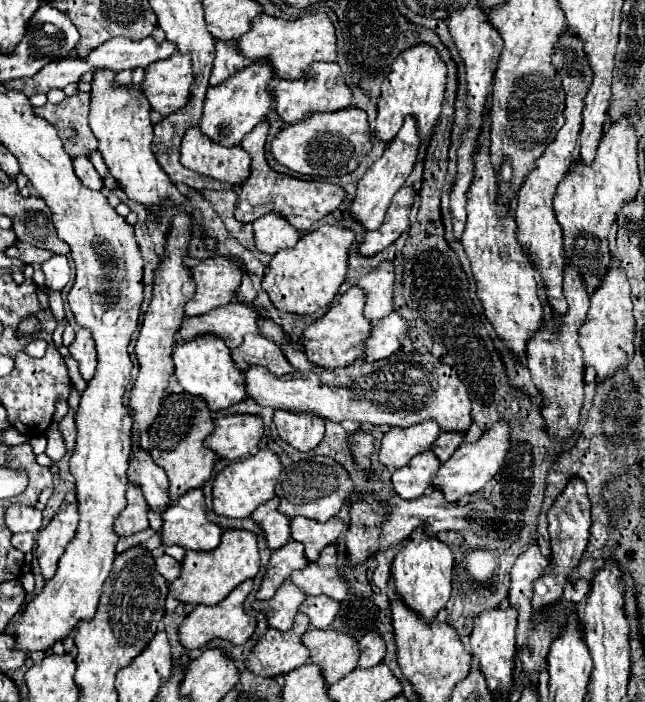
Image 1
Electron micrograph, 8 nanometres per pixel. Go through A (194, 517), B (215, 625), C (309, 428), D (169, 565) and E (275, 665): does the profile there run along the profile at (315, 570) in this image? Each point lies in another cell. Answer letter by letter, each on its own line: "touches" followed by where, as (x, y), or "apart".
A: apart
B: apart
C: apart
D: apart
E: apart

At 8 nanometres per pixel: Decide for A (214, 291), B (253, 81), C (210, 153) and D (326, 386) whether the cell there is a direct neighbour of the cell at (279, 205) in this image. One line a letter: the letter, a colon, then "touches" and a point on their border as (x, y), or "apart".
A: apart
B: touches (250, 131)
C: touches (250, 162)
D: apart

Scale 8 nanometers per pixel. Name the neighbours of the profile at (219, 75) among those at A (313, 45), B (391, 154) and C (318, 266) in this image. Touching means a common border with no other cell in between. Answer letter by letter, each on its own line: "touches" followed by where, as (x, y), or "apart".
A: touches (241, 52)
B: apart
C: apart

